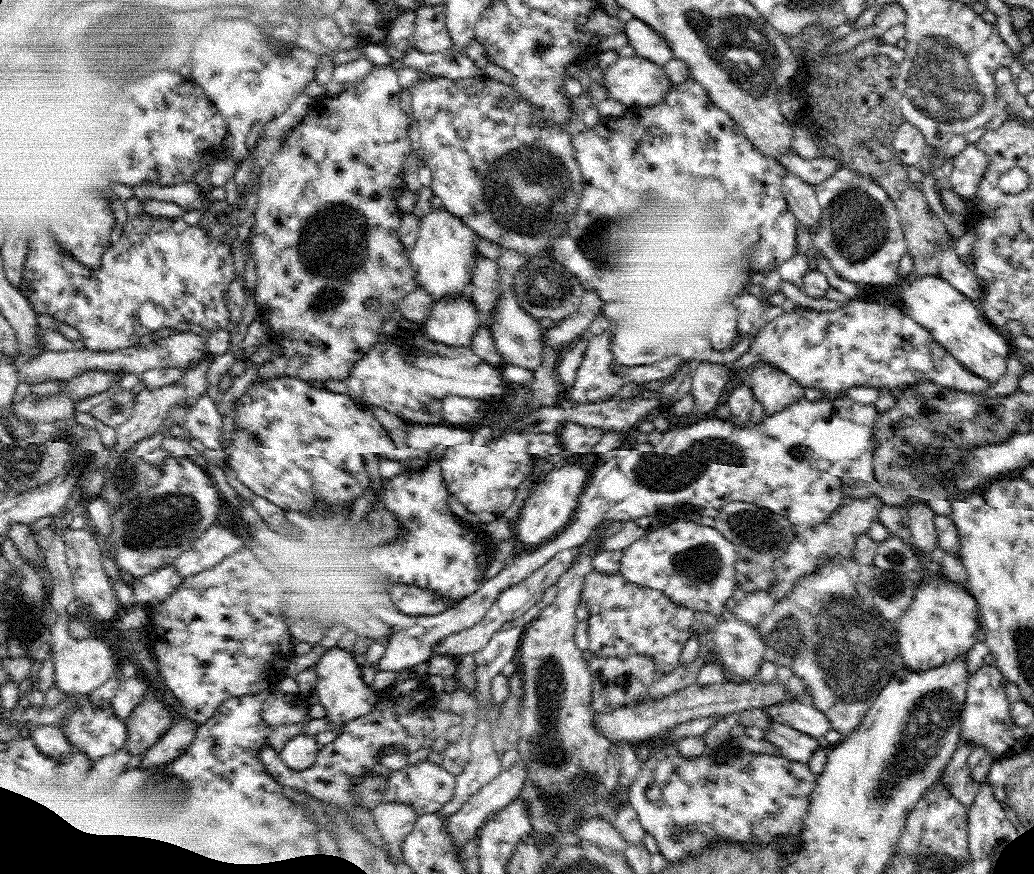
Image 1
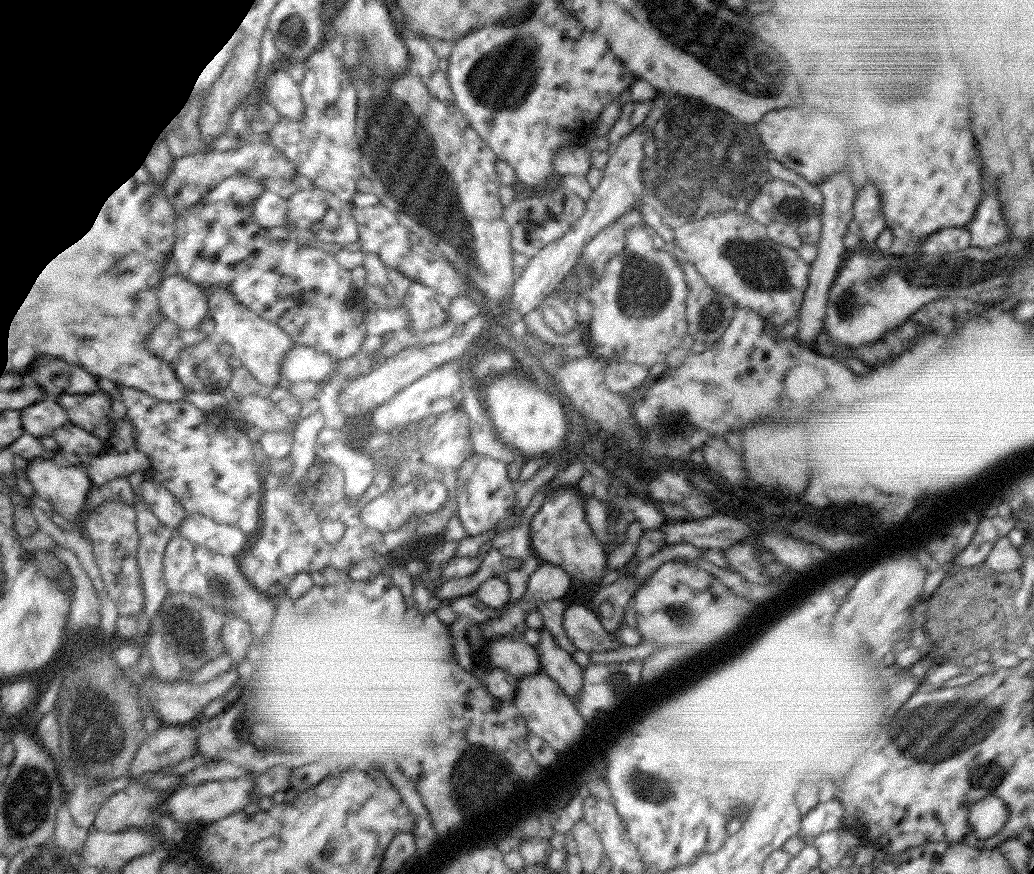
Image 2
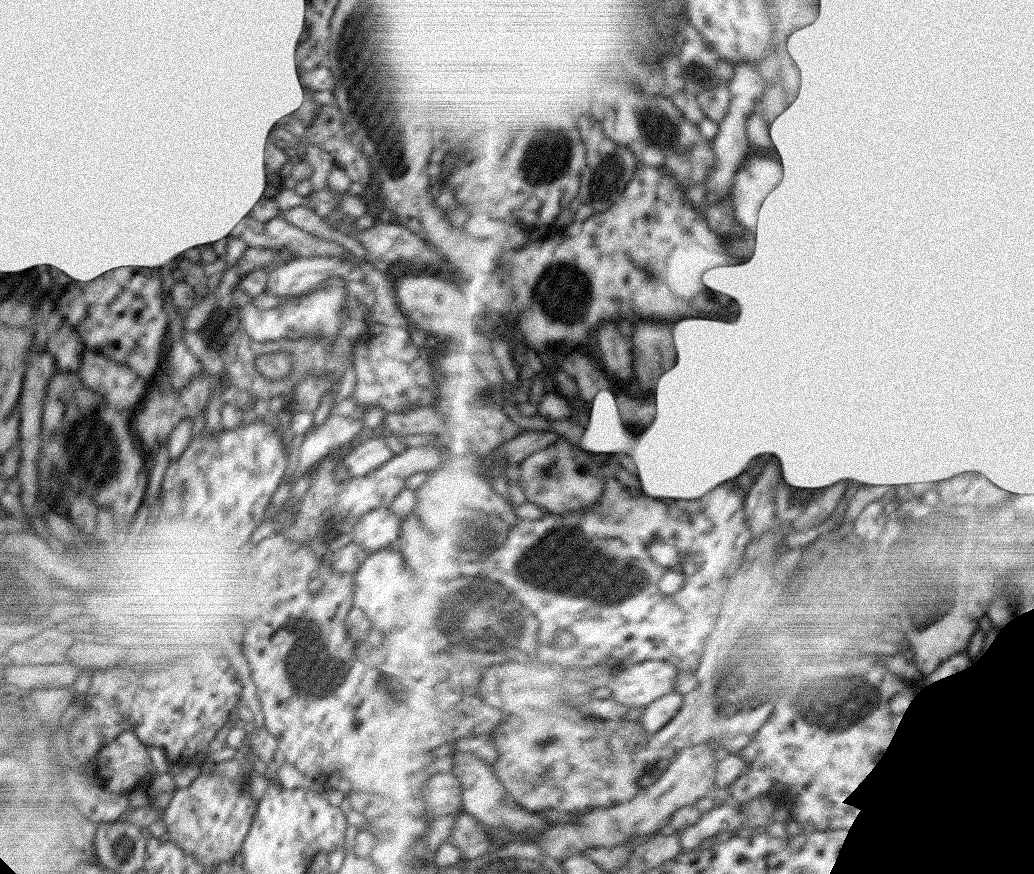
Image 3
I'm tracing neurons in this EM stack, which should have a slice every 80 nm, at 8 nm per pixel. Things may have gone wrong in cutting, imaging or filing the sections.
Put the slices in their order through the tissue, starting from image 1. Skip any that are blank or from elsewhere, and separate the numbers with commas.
1, 3, 2

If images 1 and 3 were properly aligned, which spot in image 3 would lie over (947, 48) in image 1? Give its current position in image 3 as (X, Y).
(941, 599)

